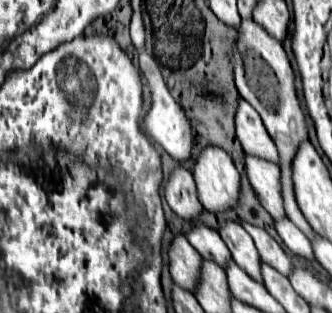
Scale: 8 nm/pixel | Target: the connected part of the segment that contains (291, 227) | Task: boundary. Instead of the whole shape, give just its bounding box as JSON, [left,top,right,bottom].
[275,218,315,260]

